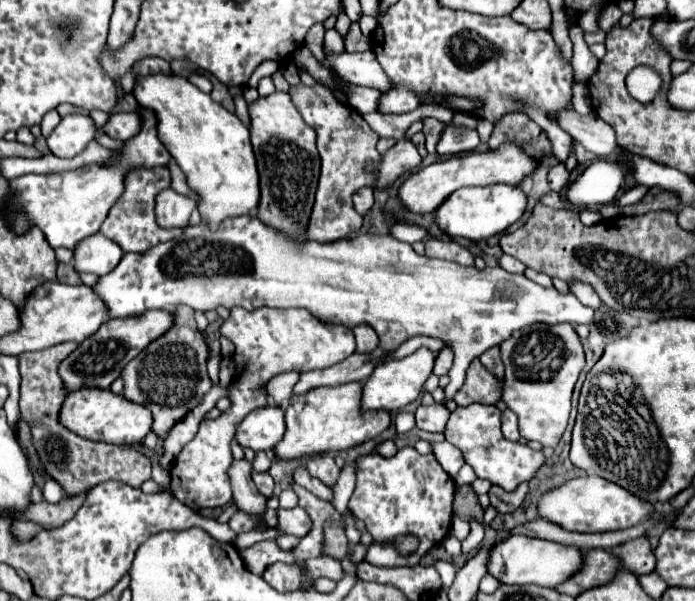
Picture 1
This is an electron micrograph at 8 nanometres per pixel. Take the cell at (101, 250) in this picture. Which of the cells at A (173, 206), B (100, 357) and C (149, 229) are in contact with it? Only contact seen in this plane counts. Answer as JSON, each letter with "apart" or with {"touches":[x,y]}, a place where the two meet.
{"A":"apart","B":"apart","C":{"touches":[112,241]}}

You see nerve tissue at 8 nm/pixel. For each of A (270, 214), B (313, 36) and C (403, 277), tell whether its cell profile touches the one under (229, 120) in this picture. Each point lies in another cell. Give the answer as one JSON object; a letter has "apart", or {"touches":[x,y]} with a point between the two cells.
{"A":{"touches":[256,170]},"B":"apart","C":{"touches":[226,218]}}

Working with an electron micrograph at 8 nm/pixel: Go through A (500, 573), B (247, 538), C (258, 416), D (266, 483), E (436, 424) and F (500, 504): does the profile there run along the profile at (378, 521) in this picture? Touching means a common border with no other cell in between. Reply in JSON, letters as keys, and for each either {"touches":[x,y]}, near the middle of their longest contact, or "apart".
{"A":"apart","B":"apart","C":"apart","D":"apart","E":"apart","F":"apart"}

